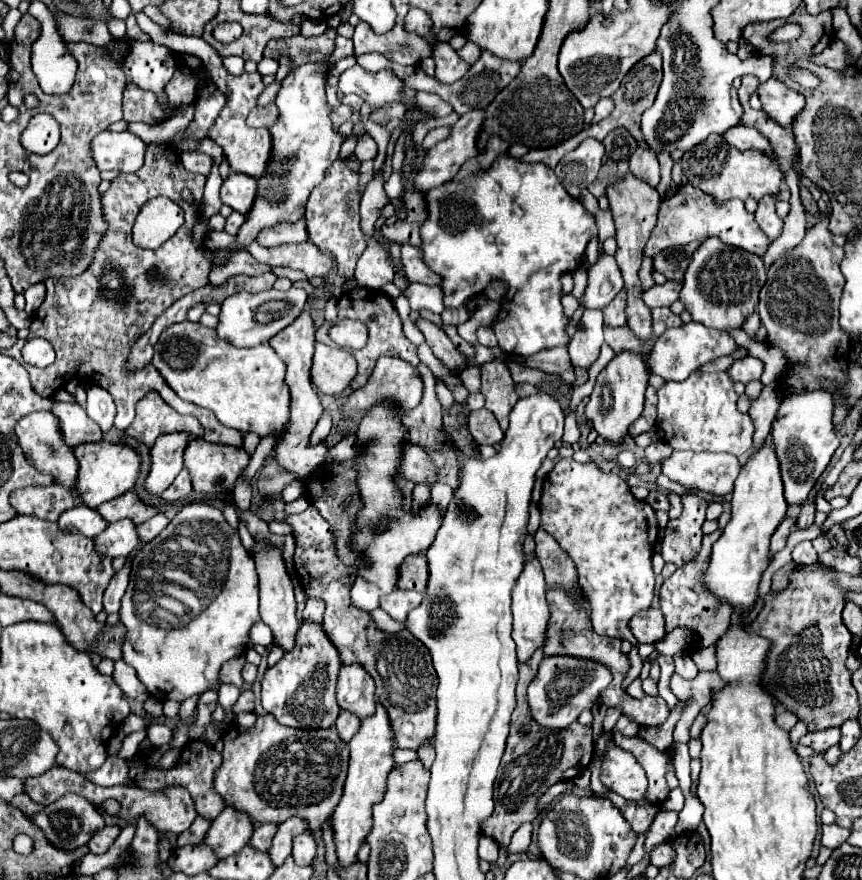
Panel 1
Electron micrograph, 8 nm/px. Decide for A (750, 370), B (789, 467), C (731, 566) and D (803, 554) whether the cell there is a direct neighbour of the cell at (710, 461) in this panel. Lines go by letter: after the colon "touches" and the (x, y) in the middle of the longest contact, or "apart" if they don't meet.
A: apart
B: apart
C: touches (736, 478)
D: apart

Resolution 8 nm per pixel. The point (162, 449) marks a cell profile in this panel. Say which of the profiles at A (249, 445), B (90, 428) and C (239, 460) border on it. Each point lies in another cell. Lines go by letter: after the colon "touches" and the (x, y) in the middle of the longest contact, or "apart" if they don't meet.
A: apart
B: apart
C: touches (184, 451)

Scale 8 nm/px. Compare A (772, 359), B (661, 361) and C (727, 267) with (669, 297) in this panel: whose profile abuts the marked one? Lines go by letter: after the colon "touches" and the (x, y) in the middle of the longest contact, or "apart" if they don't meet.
A: apart
B: apart
C: touches (681, 290)

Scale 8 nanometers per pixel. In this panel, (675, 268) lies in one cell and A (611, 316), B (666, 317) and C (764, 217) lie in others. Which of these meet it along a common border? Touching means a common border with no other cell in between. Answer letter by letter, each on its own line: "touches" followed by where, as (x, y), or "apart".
A: apart
B: apart
C: apart

